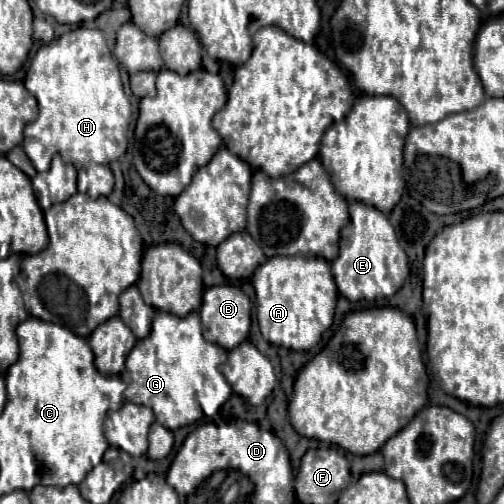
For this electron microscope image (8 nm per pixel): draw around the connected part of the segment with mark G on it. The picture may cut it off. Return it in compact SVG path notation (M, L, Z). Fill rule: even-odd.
M158 311L152 321L150 335L140 339L128 355L124 373L120 377L128 385L122 393L126 397L124 402L148 405L154 411L156 421L160 421L160 425L166 429L172 429L174 439L174 429L190 425L204 415L212 417L232 395L232 389L220 371L224 361L226 349L202 337L198 311L192 311L186 317Z

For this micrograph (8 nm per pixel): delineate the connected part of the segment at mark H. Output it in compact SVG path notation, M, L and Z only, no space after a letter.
M86 27L68 31L42 45L26 71L24 85L38 101L38 117L26 125L22 147L36 172L44 171L36 173L32 185L40 207L47 210L56 204L52 203L46 183L46 173L56 153L60 153L58 157L62 157L64 163L72 163L76 169L90 163L108 165L126 153L130 99L122 89L120 67L106 45L104 33Z

